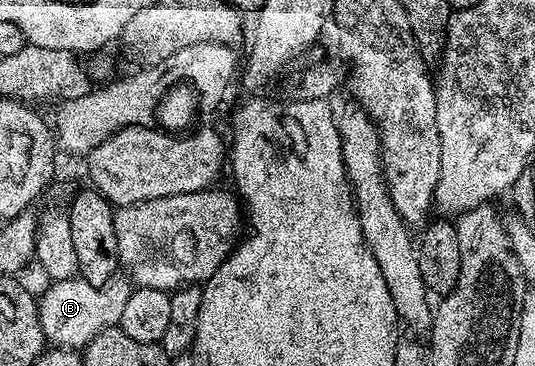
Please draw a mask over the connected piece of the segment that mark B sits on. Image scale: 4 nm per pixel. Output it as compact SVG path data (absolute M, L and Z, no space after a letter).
M82 278L52 281L47 284L44 296L38 299L40 324L44 338L52 347L83 349L98 333L117 326L122 317L122 308L130 301L133 284L127 278L111 279L104 287L90 285Z

